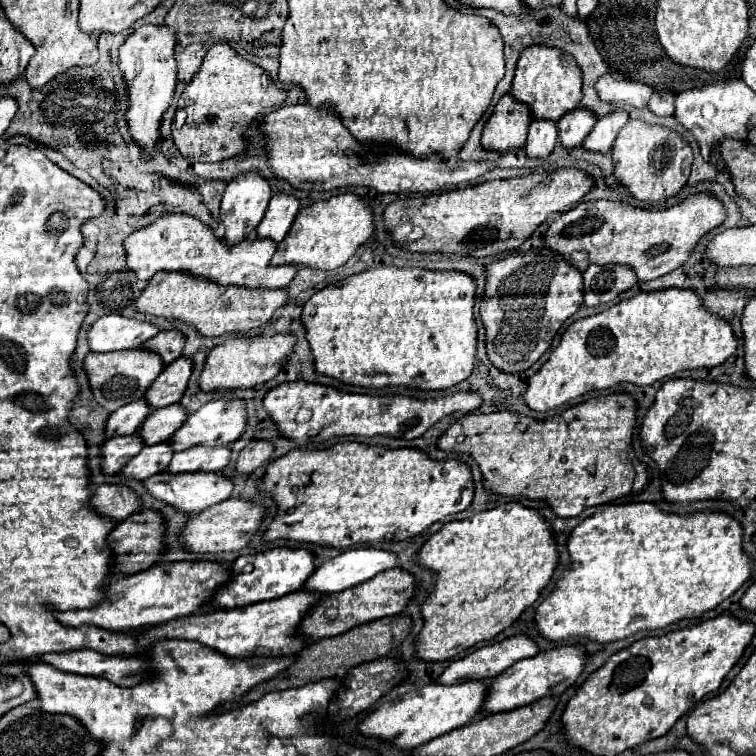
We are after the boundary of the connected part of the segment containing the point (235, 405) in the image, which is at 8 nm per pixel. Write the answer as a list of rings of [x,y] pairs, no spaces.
[[[212,399],[204,403],[196,413],[188,417],[188,421],[172,435],[172,443],[176,451],[190,449],[194,445],[206,445],[206,447],[216,447],[216,445],[230,445],[234,443],[246,429],[248,423],[248,411],[244,407],[244,399]]]

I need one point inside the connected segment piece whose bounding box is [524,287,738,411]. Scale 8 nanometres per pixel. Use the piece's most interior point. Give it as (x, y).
(655, 334)

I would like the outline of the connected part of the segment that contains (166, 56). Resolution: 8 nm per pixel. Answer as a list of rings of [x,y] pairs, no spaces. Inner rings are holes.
[[[148,25],[148,45],[122,45],[120,71],[130,91],[130,109],[126,113],[134,141],[152,149],[160,139],[158,125],[162,113],[170,107],[176,89],[176,59],[174,59],[174,33],[172,29]]]

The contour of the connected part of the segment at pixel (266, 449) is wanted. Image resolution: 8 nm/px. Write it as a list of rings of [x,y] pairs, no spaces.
[[[270,443],[248,445],[240,451],[240,457],[236,461],[236,471],[238,473],[254,473],[254,469],[258,469],[270,461],[272,453],[274,453],[274,447]]]

